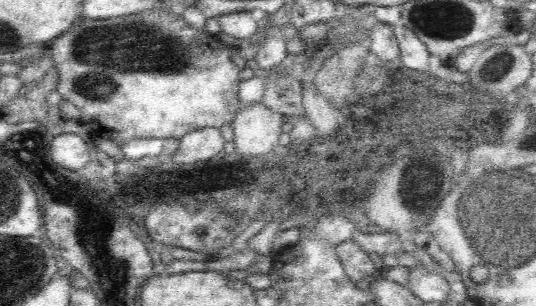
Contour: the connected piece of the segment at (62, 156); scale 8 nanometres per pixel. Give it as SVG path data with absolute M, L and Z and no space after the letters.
M64 133L54 136L50 142L50 155L54 163L78 171L90 161L90 151L81 136Z

